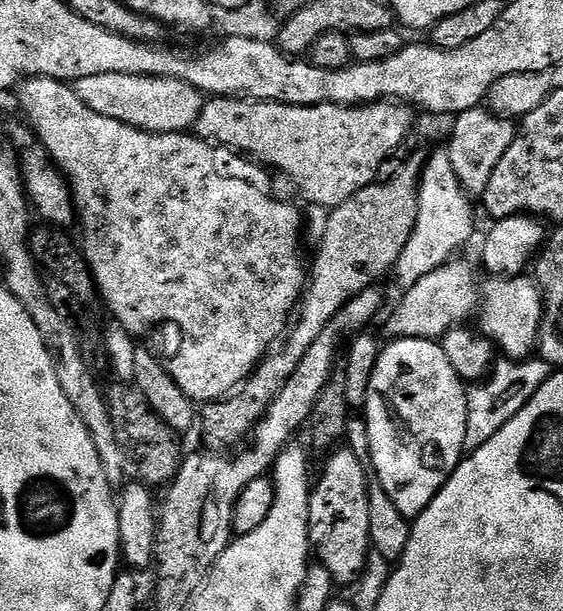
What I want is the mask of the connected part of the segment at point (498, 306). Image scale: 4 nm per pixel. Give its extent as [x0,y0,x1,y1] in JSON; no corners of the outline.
[481,276,544,360]

